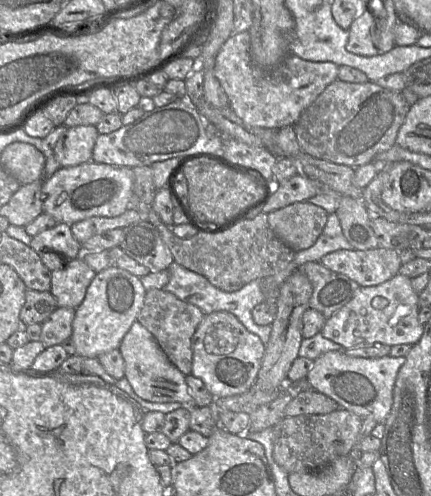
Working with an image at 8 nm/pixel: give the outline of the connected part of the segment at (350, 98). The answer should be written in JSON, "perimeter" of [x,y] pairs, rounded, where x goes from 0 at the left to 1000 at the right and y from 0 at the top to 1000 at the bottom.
{"perimeter":[[[777,161],[698,228],[677,256],[703,306],[738,321],[831,339],[861,329],[872,313],[919,290],[921,268],[949,214],[930,185],[900,181],[872,165],[812,167]]]}

